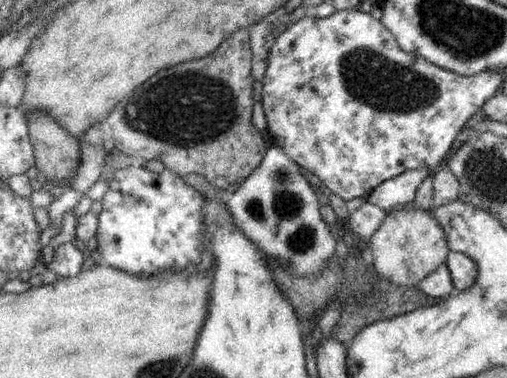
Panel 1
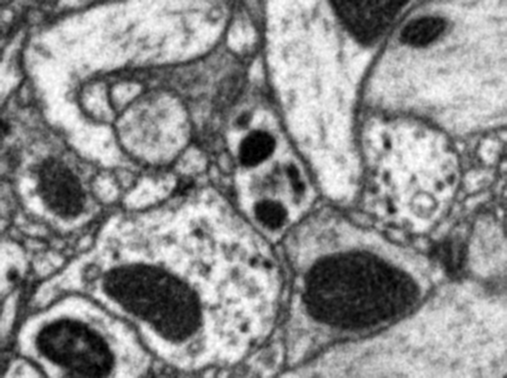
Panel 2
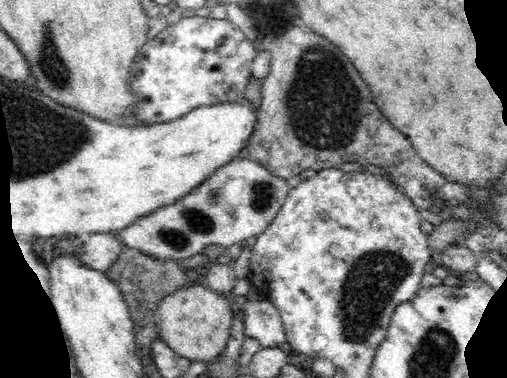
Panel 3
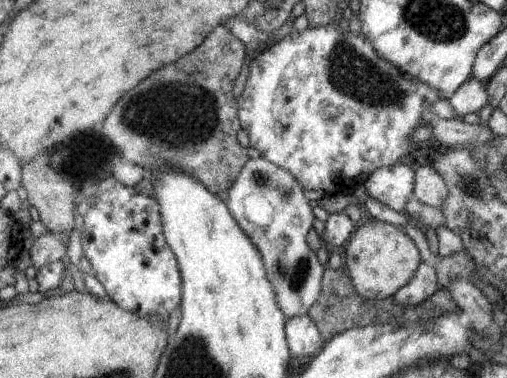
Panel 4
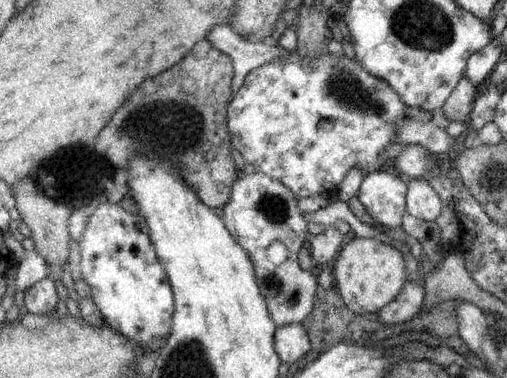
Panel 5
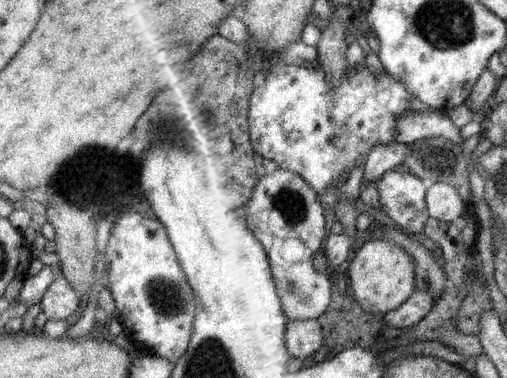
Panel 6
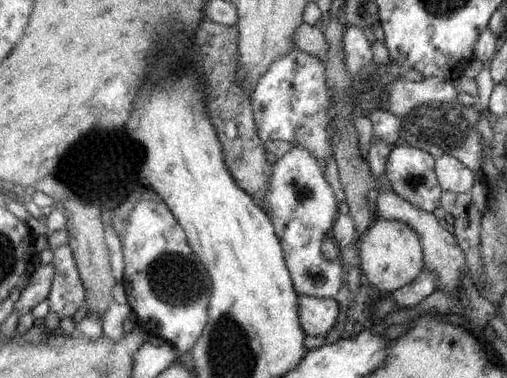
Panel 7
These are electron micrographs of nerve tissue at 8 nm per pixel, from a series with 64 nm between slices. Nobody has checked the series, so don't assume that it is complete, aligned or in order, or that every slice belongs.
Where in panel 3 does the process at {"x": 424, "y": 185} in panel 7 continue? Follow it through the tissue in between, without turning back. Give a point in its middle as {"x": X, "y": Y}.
{"x": 261, "y": 321}

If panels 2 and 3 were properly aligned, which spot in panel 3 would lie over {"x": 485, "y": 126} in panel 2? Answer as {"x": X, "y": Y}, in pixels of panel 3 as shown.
{"x": 139, "y": 0}

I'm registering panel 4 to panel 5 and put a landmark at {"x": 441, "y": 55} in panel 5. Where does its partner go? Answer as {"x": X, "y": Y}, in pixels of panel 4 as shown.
{"x": 453, "y": 43}

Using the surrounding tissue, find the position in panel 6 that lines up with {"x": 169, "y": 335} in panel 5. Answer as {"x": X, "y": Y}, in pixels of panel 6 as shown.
{"x": 189, "y": 339}

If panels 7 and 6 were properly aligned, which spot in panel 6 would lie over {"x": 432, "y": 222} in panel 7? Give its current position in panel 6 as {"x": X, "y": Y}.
{"x": 420, "y": 249}

